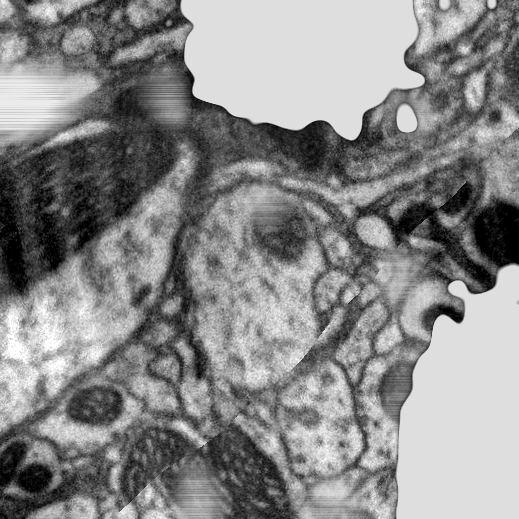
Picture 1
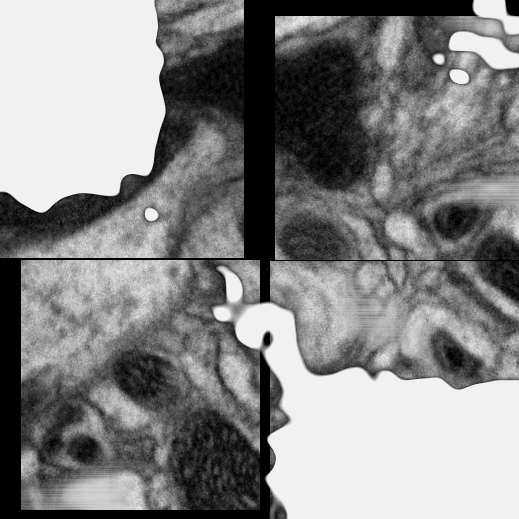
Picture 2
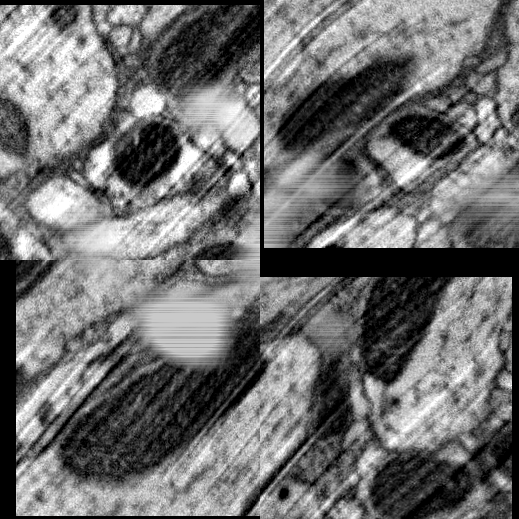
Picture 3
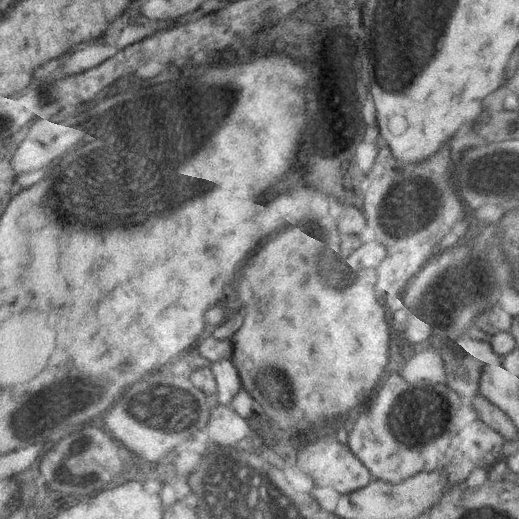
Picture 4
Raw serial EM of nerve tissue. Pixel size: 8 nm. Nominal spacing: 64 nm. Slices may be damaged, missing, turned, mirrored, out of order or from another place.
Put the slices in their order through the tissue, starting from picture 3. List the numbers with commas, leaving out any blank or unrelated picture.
3, 4, 2, 1

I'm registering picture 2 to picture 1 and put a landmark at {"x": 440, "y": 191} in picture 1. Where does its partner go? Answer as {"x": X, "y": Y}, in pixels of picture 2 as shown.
{"x": 466, "y": 190}

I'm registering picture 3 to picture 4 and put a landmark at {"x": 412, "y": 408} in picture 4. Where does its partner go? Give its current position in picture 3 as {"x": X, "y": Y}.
{"x": 138, "y": 141}

